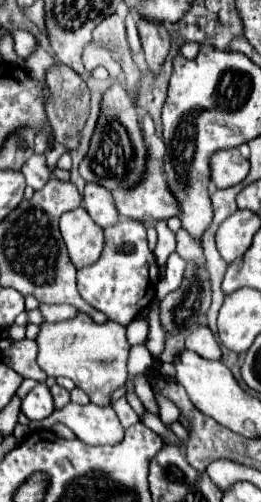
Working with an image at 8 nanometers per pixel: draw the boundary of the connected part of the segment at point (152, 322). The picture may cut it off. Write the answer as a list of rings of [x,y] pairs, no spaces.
[[[151,308],[151,312],[149,312],[149,336],[147,336],[145,346],[151,352],[151,356],[155,360],[159,360],[159,356],[163,354],[163,348],[165,348],[165,332],[159,326],[159,308]]]

